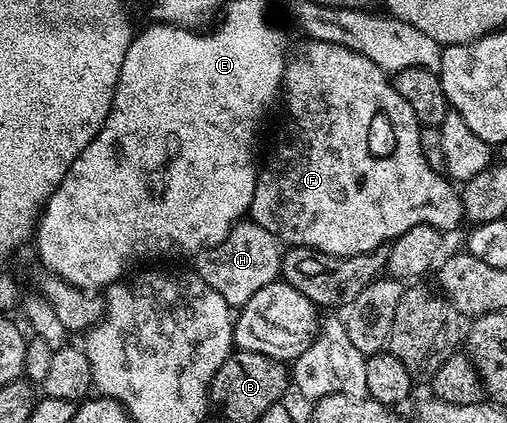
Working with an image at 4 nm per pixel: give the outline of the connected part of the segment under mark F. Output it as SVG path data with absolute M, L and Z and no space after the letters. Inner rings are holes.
M308 39L307 45L296 56L292 55L283 71L281 89L282 103L287 103L287 125L267 160L267 165L258 169L255 178L255 197L249 209L250 219L279 237L284 245L296 248L315 248L330 256L356 256L362 252L373 250L377 246L393 242L401 234L413 230L413 226L428 224L438 228L444 234L450 234L459 223L464 223L463 197L456 185L446 175L438 176L436 165L425 158L421 146L421 125L413 112L413 106L394 88L388 73L379 69L369 58L357 54L340 44L324 40Z

